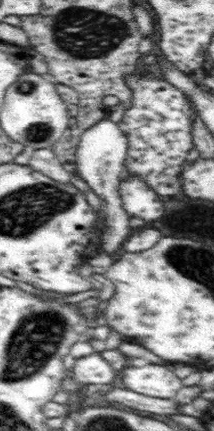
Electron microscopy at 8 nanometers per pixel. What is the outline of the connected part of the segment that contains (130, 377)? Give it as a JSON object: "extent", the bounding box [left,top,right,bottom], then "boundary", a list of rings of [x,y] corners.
{"extent":[120,365,183,399],"boundary":[[[163,365],[127,367],[120,374],[125,388],[149,397],[171,399],[183,387],[181,379]]]}

